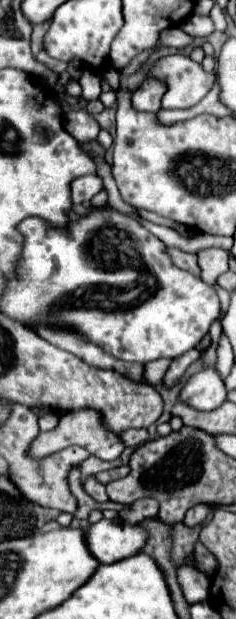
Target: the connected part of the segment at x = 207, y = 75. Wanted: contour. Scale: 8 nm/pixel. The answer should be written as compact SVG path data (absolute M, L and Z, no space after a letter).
M186 54L158 58L146 76L166 84L162 108L190 108L198 104L216 82L214 72L206 72L202 64Z

